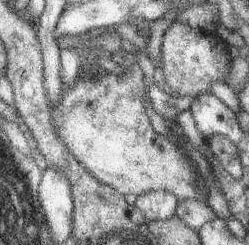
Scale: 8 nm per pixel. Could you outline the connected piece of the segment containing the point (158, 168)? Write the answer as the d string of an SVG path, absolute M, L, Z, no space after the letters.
M125 54L121 55L115 63L118 65L116 71L98 70L82 74L84 71L80 70L72 88L68 89L63 85L59 108L51 107L51 120L57 136L90 175L98 179L101 184L112 187L122 196L134 194L138 197L150 191L165 191L172 194L178 202L187 199L207 205L207 194L197 187L199 178L195 175L195 166L172 141L152 130L142 105L144 96L142 70Z

